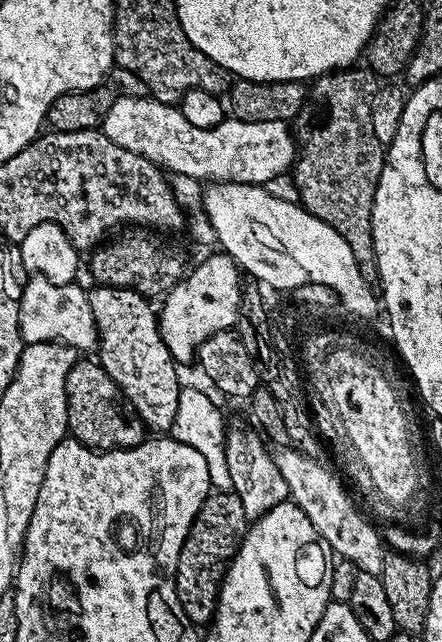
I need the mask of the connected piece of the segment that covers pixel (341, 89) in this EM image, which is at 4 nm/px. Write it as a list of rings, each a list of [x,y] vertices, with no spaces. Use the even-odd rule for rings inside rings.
[[[349,66],[315,77],[307,89],[302,110],[294,121],[294,135],[298,141],[294,177],[299,203],[303,204],[310,214],[314,214],[314,218],[322,218],[326,226],[334,226],[334,230],[338,230],[338,234],[346,238],[346,246],[350,246],[350,251],[354,253],[354,258],[362,270],[362,278],[370,282],[377,279],[372,237],[372,207],[386,155],[385,145],[378,142],[370,119],[370,106],[374,102],[377,87],[378,77],[367,66]]]

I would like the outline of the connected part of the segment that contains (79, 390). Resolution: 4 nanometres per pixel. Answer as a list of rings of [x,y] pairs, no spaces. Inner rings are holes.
[[[92,358],[77,359],[66,376],[66,406],[71,439],[97,452],[121,452],[123,448],[137,448],[146,439],[142,418],[120,393],[119,386],[112,381],[110,374],[106,374],[95,359],[88,359]]]

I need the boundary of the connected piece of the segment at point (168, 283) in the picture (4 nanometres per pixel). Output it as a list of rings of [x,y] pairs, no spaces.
[[[132,230],[129,232],[132,233],[116,239],[114,242],[110,240],[99,245],[89,255],[91,256],[90,272],[96,280],[94,282],[101,287],[133,289],[149,300],[154,300],[156,296],[158,298],[165,295],[185,275],[186,267],[184,268],[184,266],[186,262],[181,252],[162,245],[158,240],[150,240],[149,236],[151,235],[147,231]]]

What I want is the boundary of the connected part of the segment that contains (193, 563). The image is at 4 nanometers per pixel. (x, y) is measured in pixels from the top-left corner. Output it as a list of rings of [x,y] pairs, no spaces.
[[[213,490],[202,502],[186,538],[182,542],[182,550],[178,554],[178,566],[176,567],[176,593],[178,602],[182,602],[182,610],[191,624],[197,626],[211,625],[212,617],[216,614],[216,599],[220,597],[220,581],[224,579],[224,571],[228,569],[228,563],[236,557],[244,535],[250,527],[250,517],[242,506],[242,498],[231,490]]]

